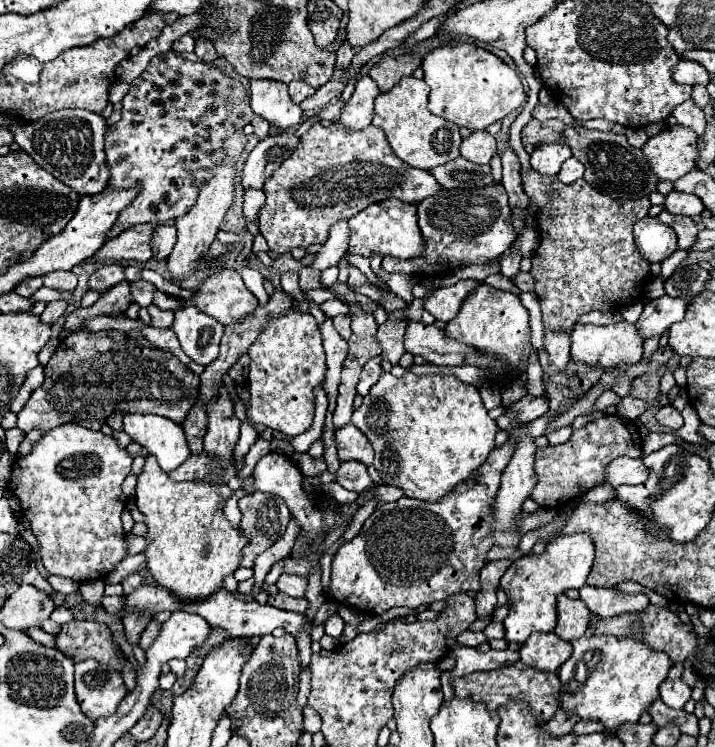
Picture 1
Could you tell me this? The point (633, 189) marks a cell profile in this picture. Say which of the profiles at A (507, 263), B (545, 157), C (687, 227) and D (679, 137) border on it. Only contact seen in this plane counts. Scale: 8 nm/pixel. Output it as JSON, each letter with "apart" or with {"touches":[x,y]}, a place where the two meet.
{"A":"apart","B":{"touches":[560,143]},"C":"apart","D":{"touches":[648,164]}}

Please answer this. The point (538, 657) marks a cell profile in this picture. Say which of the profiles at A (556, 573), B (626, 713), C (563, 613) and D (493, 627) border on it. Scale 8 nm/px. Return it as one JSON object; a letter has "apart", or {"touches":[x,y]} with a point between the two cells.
{"A":{"touches":[536,632]},"B":{"touches":[568,658]},"C":{"touches":[561,638]},"D":"apart"}

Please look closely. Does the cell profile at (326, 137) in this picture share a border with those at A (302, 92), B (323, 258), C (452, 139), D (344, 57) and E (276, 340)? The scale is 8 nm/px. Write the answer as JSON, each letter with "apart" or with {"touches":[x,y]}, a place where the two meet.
{"A":"apart","B":{"touches":[331,227]},"C":{"touches":[395,152]},"D":"apart","E":"apart"}

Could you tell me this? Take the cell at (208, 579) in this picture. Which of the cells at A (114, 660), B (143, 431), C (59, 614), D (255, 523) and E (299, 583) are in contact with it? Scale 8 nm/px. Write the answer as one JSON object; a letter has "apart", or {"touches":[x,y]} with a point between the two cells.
{"A":"apart","B":{"touches":[157,463]},"C":"apart","D":{"touches":[245,545]},"E":"apart"}

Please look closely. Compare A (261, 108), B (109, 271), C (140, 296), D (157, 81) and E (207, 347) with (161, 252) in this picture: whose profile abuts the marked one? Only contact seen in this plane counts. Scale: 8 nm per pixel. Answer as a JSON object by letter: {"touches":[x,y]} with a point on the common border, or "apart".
{"A":"apart","B":"apart","C":"apart","D":{"touches":[163,223]},"E":"apart"}

